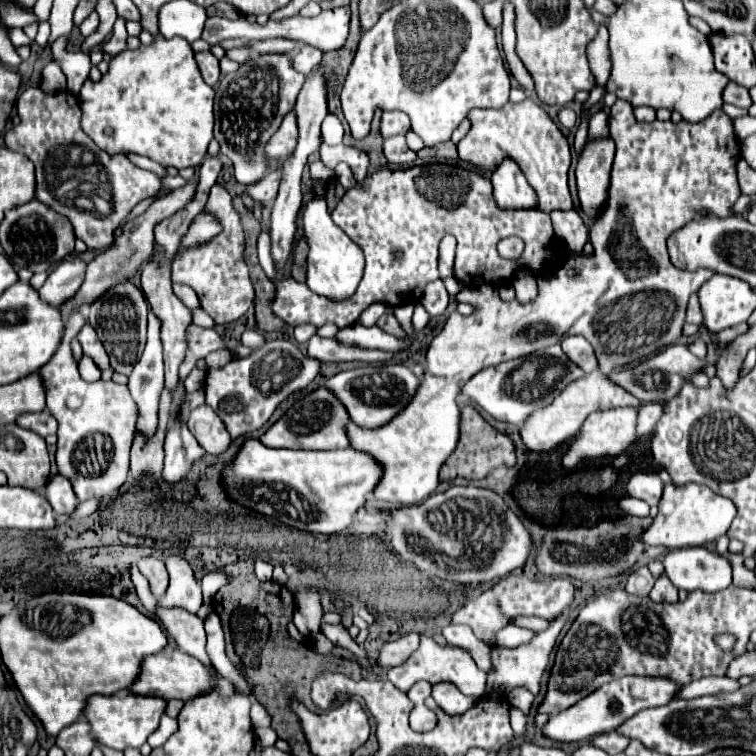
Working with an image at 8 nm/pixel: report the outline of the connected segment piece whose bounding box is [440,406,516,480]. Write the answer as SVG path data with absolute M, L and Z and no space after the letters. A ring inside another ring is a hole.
M474 406L462 408L462 430L460 430L460 442L454 450L454 454L442 464L440 468L440 480L454 480L454 478L468 478L468 480L482 480L486 478L494 468L498 466L514 466L516 464L516 446L514 442L492 428ZM484 426L486 426L486 444L484 444Z

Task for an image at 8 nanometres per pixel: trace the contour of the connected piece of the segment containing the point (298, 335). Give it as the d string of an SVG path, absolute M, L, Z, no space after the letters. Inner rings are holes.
M303 324L294 328L294 337L299 344L306 343L312 335L317 332L317 328L312 324Z

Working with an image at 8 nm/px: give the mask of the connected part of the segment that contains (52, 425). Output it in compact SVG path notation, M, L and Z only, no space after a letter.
M48 410L38 412L38 414L22 414L22 418L18 418L18 426L32 430L40 436L48 436L48 434L56 434L56 420L52 414L48 414Z

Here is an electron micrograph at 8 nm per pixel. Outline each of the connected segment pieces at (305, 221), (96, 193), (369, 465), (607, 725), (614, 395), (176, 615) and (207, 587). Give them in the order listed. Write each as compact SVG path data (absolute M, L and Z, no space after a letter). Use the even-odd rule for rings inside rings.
M312 198L302 212L302 226L304 234L310 244L308 252L308 274L306 274L306 284L312 292L326 296L334 302L342 302L350 298L360 280L362 280L362 270L364 270L364 254L360 246L356 246L330 218L330 212L326 208L324 198Z
M38 86L26 88L16 104L20 126L4 134L10 150L26 154L36 164L36 198L70 218L76 238L92 250L104 250L114 242L114 230L144 198L160 190L160 178L134 166L124 154L110 156L88 138L80 126L78 96L68 90L46 94Z
M246 440L236 460L228 464L224 472L224 484L228 494L250 494L254 486L254 510L272 518L280 518L288 526L306 532L338 534L346 530L358 512L366 504L368 494L374 492L382 480L382 464L368 452L344 448L344 450L274 450L260 440Z
M624 676L618 680L612 680L608 684L602 684L598 690L570 706L570 710L564 710L556 716L550 716L548 724L544 726L544 736L556 740L556 742L580 742L588 740L596 734L612 732L622 720L634 716L642 708L662 706L670 702L680 686L672 678L644 678L644 676Z
M590 372L584 378L580 378L578 382L572 382L550 406L536 410L522 426L520 426L520 434L522 436L534 436L524 440L528 450L534 452L544 452L550 450L562 442L568 442L576 436L576 432L582 428L584 420L598 410L610 410L610 408L618 408L618 406L640 406L640 400L636 396L632 396L630 392L626 392L622 386L618 386L616 382L612 382L606 374L602 372Z
M158 606L156 618L166 628L168 636L178 644L180 650L206 662L210 666L210 658L206 654L206 632L204 624L196 614L190 614L184 608L162 608Z
M211 572L201 579L203 604L210 605L217 591L229 582L229 578L222 572Z

